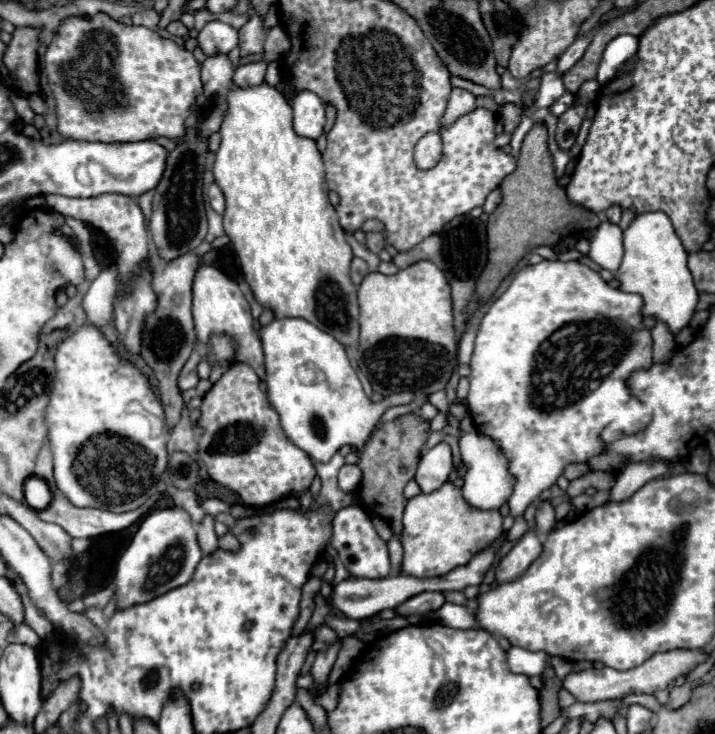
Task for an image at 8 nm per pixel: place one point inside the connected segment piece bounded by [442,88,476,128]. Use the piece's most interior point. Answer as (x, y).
(461, 102)

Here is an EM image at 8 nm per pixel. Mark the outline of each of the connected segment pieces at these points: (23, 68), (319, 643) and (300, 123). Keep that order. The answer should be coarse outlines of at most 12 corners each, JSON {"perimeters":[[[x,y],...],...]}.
{"perimeters":[[[16,28],[4,66],[22,92],[40,92],[38,30]],[[330,626],[316,628],[312,650],[324,652],[340,638]],[[314,92],[292,98],[294,130],[316,140],[324,128],[324,102]]]}

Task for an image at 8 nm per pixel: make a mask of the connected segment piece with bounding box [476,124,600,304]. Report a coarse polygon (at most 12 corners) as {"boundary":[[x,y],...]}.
{"boundary":[[546,124],[524,138],[488,218],[488,302],[532,248],[600,216],[558,186]]}

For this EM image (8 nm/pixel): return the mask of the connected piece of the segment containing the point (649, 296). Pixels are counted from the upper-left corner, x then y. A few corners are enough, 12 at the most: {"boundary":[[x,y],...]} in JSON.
{"boundary":[[664,212],[624,230],[620,290],[644,316],[688,326],[698,290]]}

